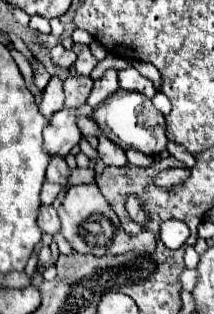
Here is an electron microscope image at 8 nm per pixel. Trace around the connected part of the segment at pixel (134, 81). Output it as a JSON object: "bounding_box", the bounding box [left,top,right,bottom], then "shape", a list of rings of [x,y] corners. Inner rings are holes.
{"bounding_box":[119,66,155,98],"shape":[[[129,66],[129,68],[125,68],[125,70],[119,72],[119,88],[141,92],[147,98],[153,98],[153,94],[155,94],[155,88],[153,88],[151,80],[147,80],[145,76],[141,76],[137,72],[137,68],[133,68],[133,66]]]}

